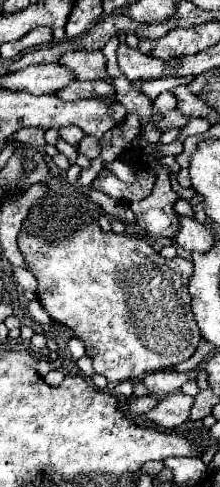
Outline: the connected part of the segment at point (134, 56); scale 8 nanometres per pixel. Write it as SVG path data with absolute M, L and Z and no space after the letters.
M121 43L117 49L117 63L121 73L129 81L133 81L133 79L155 79L157 75L161 75L161 71L165 71L167 61L147 57L137 49L131 49L127 43Z

